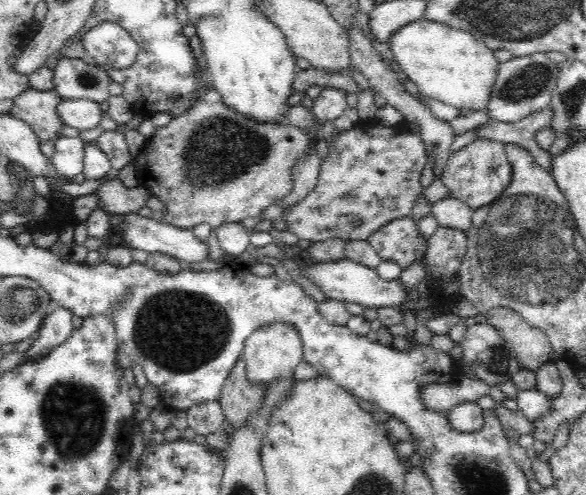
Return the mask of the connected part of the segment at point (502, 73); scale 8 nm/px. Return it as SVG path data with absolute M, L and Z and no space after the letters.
M543 52L532 53L525 57L512 57L506 62L498 63L496 78L486 105L490 119L515 123L529 114L544 110L552 100L558 73L558 64L547 58Z

